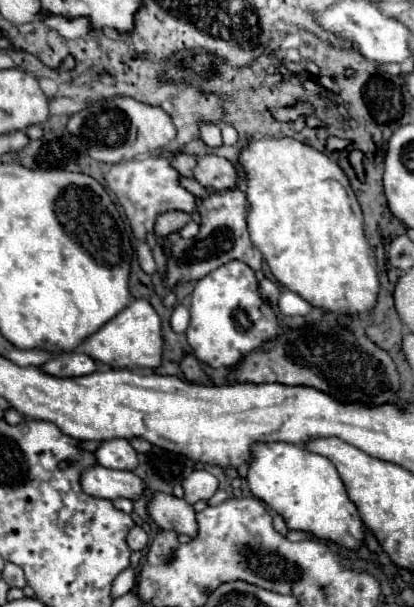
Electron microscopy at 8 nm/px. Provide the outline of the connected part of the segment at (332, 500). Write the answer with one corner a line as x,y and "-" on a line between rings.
257,443
253,445
253,459
247,473
253,495
277,511
289,529
307,531
317,539
335,541
345,549
365,545
365,525
359,519
355,503
347,497
335,465
327,457
303,451
303,445

